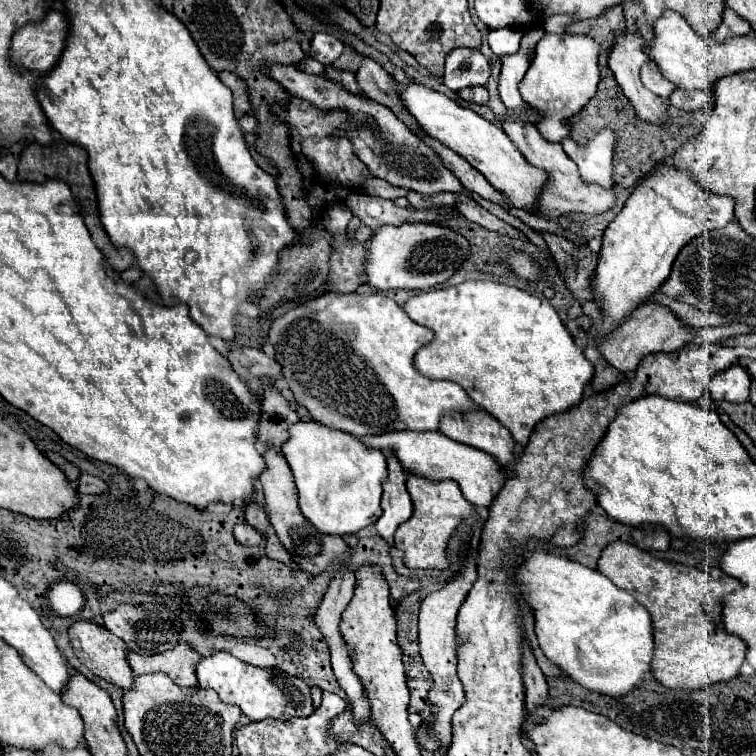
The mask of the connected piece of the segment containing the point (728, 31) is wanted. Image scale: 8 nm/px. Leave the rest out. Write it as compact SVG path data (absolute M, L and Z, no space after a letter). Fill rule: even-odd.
M724 10L722 26L714 36L718 40L724 40L724 38L732 38L732 36L746 36L748 32L750 32L750 24L744 18L736 16L736 12L732 12L732 10Z

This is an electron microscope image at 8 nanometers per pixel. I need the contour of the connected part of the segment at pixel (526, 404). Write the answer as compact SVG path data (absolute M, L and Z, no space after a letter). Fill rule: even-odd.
M466 280L458 286L420 292L408 298L402 308L416 324L434 332L432 342L416 352L414 368L432 380L452 380L460 384L472 402L498 418L522 446L528 444L534 426L544 418L576 406L582 400L584 386L594 376L594 366L574 344L550 302L520 288L490 280Z

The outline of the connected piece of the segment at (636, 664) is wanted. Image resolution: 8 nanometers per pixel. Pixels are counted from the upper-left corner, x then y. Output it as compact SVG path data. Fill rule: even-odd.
M534 548L524 552L516 582L522 598L534 612L534 632L542 652L580 686L618 698L634 690L644 674L650 672L654 650L650 614L604 574Z

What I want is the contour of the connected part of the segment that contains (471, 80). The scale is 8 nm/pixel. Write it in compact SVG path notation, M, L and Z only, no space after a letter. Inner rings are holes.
M456 48L446 58L444 84L454 92L460 92L462 88L470 86L486 86L488 76L490 66L480 50Z

